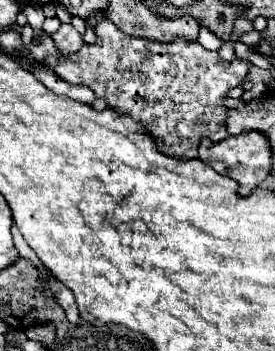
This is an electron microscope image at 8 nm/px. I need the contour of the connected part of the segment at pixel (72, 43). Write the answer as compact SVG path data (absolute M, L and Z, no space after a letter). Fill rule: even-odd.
M62 24L58 28L58 32L52 34L52 38L56 40L58 44L58 50L68 54L68 52L76 52L84 46L84 36L72 26L72 24Z

